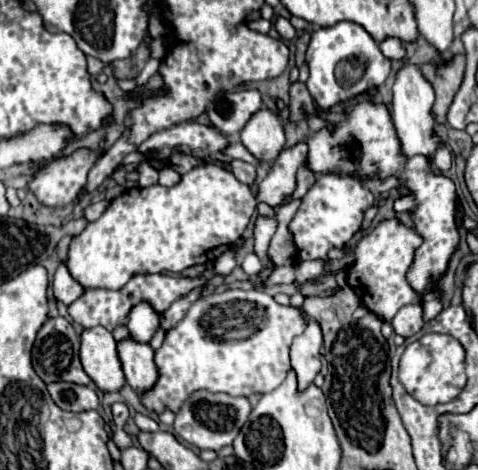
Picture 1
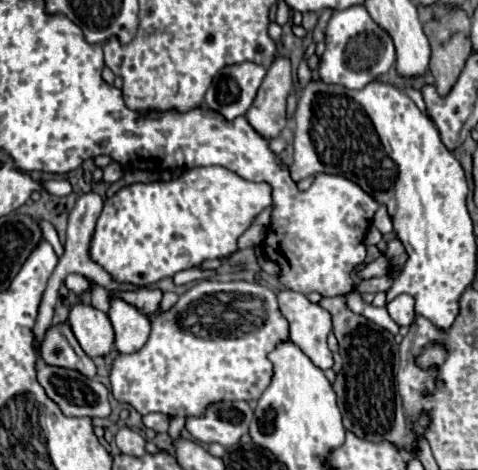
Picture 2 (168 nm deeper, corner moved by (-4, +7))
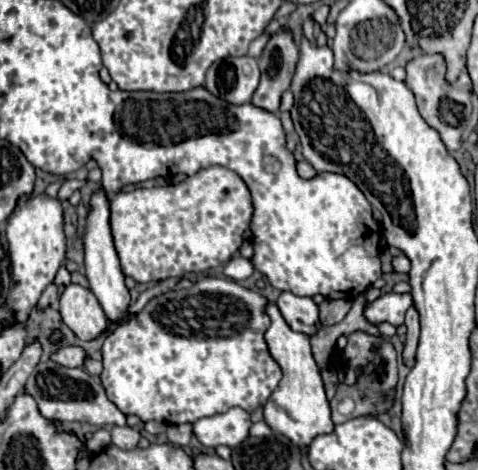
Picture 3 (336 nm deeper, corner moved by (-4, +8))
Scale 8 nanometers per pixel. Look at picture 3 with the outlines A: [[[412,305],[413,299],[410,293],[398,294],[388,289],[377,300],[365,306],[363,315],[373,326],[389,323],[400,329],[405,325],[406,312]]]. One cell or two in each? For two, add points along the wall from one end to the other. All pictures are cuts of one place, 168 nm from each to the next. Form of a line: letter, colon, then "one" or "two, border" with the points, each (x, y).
A: one

